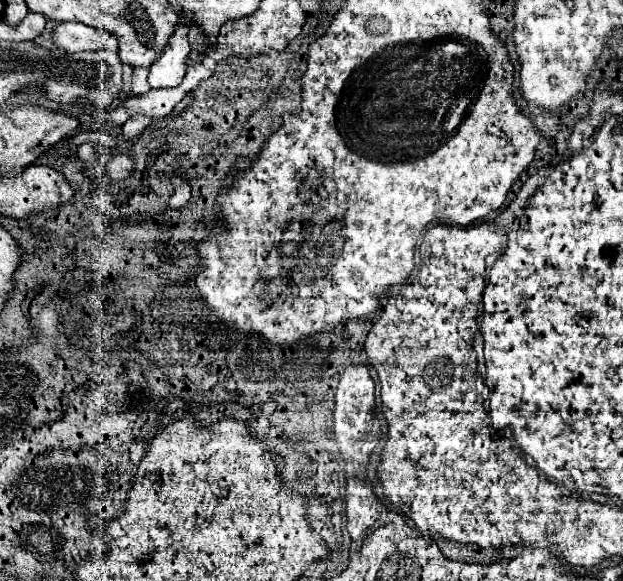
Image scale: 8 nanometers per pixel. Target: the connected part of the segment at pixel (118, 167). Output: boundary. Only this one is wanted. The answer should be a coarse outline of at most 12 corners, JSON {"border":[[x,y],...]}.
{"border":[[118,155],[108,173],[112,179],[122,179],[132,169],[126,155]]}

